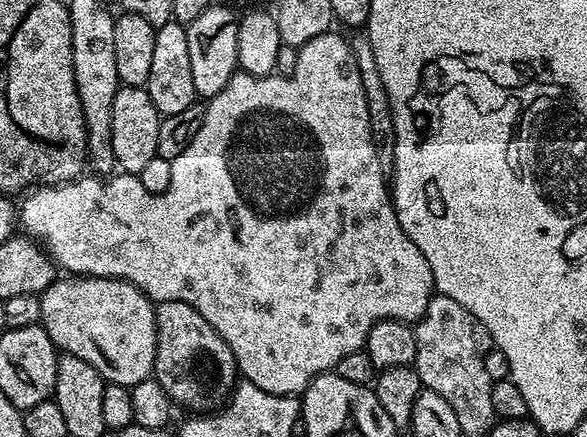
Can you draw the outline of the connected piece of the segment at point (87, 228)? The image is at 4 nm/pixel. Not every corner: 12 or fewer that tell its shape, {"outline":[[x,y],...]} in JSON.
{"outline":[[352,44],[236,70],[169,187],[17,223],[298,396],[422,319]]}

